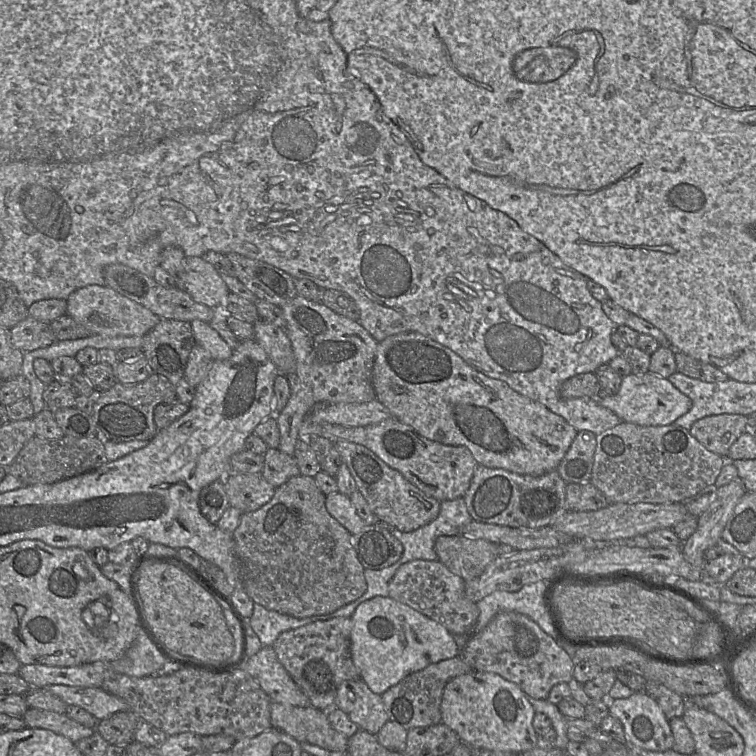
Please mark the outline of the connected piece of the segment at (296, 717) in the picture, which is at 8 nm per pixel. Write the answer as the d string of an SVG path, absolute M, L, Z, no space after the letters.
M271 702L270 710L272 728L287 733L299 743L307 742L329 751L347 753L349 738L333 728L328 711L278 702Z

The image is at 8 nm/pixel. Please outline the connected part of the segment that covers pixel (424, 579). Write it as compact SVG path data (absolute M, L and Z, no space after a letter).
M418 559L398 568L389 582L389 597L441 623L453 635L467 634L478 621L479 608L466 597L465 582L439 560Z

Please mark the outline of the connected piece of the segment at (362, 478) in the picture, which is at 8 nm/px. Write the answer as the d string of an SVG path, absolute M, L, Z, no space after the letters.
M344 440L334 443L342 463L345 463L349 468L357 489L364 496L369 508L377 517L402 532L417 530L438 517L441 502L426 495L399 471L383 462L370 449L361 444Z

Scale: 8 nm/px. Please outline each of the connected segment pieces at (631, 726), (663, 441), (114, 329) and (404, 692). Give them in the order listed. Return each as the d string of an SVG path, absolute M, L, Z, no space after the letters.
M646 692L609 701L609 714L620 720L633 747L660 752L672 749L674 737L669 720Z
M621 421L615 427L596 435L590 483L604 494L609 504L675 503L713 485L726 461L726 458L707 450L689 430L673 423L662 426L641 426Z
M88 285L71 293L66 314L85 326L92 335L110 337L144 336L160 321L160 317L151 310L106 285Z
M457 656L429 665L407 676L381 695L389 720L399 723L407 730L442 723L441 702L445 686L452 679L471 671L474 670Z

